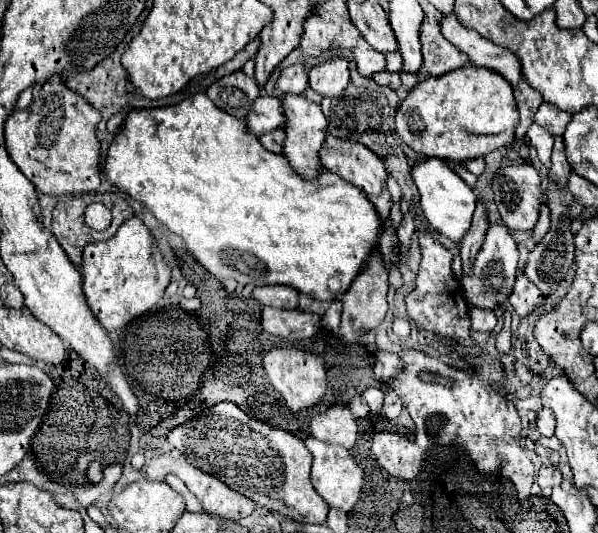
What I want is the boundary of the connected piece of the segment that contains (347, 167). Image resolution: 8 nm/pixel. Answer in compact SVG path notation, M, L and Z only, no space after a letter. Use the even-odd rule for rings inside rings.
M329 135L327 141L325 141L325 145L323 145L323 149L319 151L319 159L321 159L321 165L325 169L329 169L331 173L337 173L341 179L353 183L355 187L359 187L367 195L367 199L375 207L381 223L389 221L391 199L389 199L389 191L385 189L387 169L385 169L383 161L373 151L369 151L365 145L361 145L357 141L343 141L343 139L337 139L337 137Z

